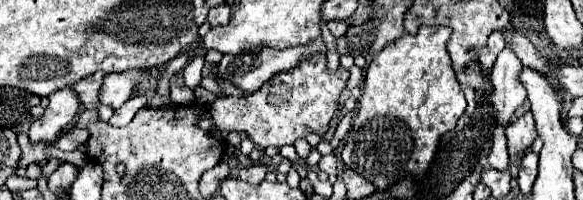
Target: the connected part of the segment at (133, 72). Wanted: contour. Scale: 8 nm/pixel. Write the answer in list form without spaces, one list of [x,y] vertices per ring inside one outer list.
[[[128,69],[122,73],[114,73],[114,75],[106,75],[104,85],[102,85],[102,95],[100,101],[110,105],[112,109],[122,107],[130,97],[134,87],[144,79],[148,71],[146,69]]]

